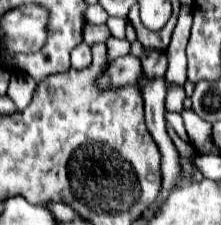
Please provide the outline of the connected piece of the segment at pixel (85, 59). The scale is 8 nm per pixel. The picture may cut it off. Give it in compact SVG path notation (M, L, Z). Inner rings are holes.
M80 43L80 45L72 51L70 59L72 59L72 67L74 67L74 69L86 69L86 67L90 65L90 61L92 61L92 57L90 57L90 47L88 47L86 43Z

